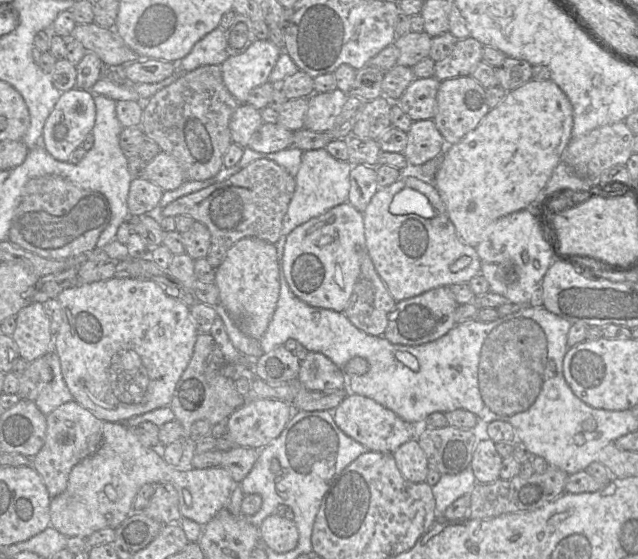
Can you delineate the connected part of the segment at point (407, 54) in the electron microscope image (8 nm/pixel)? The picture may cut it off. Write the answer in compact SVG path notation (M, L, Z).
M408 32L397 36L393 44L399 49L397 65L412 67L429 56L432 37L426 32Z

